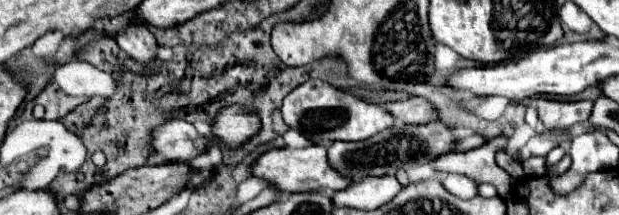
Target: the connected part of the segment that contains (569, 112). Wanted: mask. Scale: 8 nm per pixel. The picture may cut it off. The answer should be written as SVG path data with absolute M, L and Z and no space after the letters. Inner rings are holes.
M538 99L536 111L546 129L570 129L578 123L586 123L592 113L594 101L554 101Z

